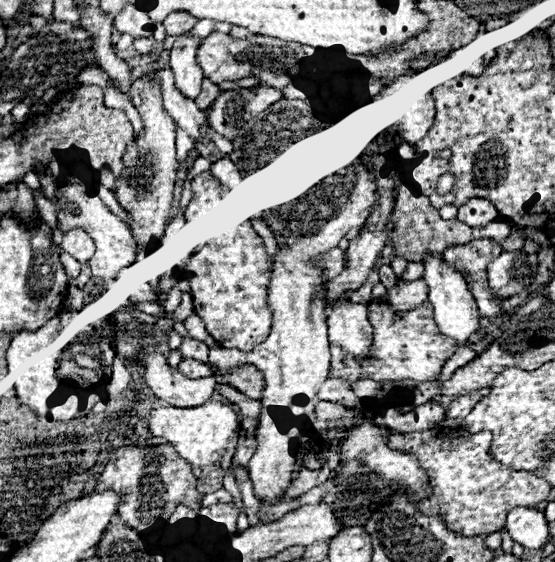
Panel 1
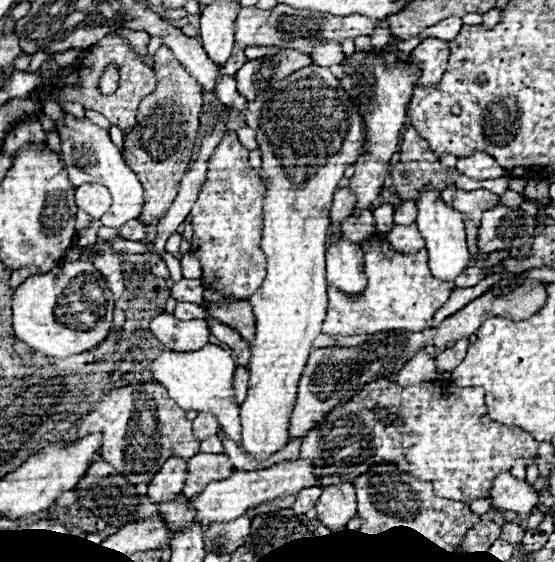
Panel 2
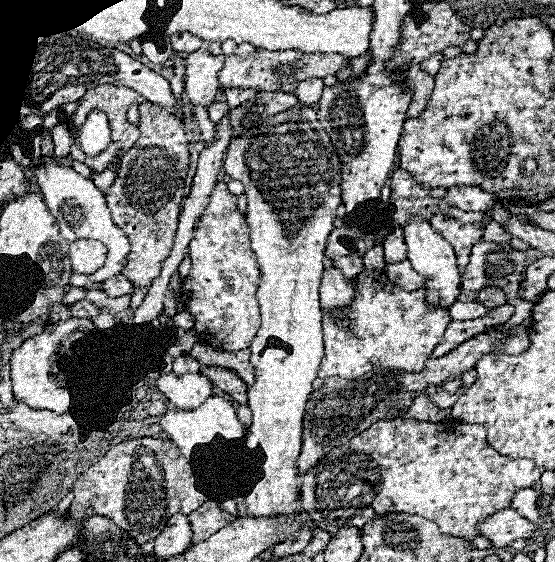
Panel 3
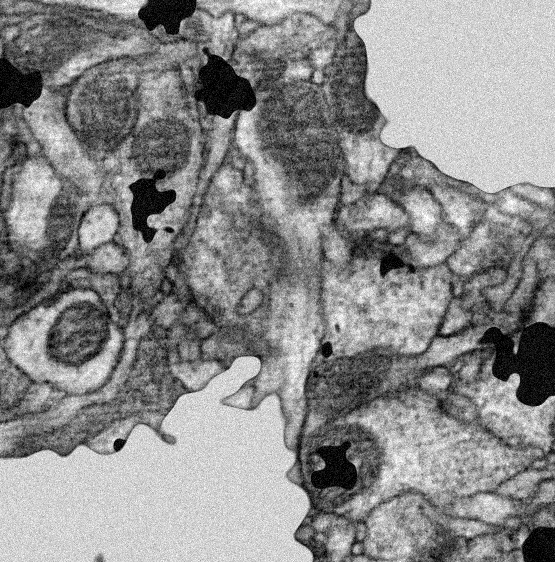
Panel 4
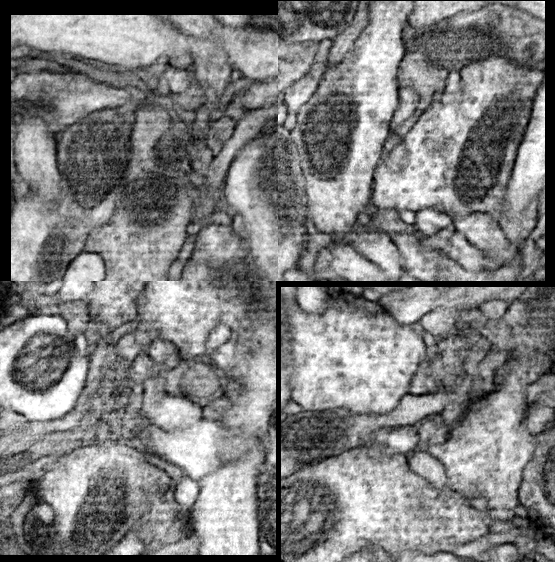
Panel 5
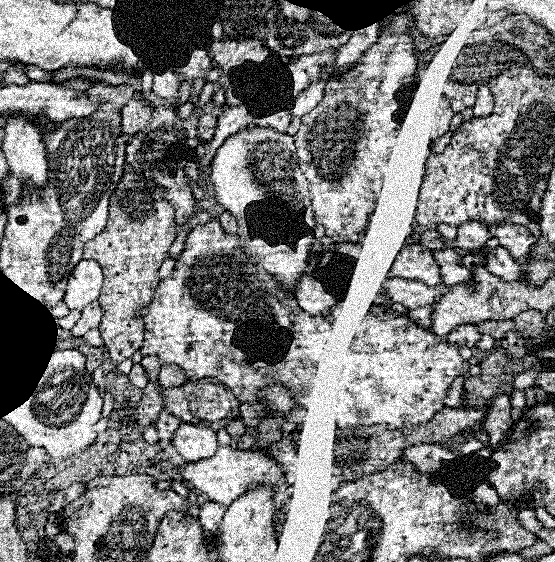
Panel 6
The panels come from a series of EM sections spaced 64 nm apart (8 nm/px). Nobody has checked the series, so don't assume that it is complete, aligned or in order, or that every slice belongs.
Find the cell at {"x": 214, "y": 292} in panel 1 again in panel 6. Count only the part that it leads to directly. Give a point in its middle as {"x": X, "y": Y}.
{"x": 215, "y": 314}

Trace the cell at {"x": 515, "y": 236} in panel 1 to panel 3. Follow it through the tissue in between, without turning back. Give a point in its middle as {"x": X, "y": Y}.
{"x": 494, "y": 233}

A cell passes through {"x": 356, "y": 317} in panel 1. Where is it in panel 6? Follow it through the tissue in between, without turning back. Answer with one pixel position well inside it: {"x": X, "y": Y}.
{"x": 316, "y": 296}

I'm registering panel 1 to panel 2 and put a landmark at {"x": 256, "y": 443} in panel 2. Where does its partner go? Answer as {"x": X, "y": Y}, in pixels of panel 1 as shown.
{"x": 264, "y": 495}

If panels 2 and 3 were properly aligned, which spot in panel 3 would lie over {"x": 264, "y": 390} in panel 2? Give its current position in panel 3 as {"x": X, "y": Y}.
{"x": 266, "y": 435}

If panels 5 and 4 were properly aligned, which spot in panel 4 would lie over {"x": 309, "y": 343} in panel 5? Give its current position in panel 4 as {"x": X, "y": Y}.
{"x": 335, "y": 291}

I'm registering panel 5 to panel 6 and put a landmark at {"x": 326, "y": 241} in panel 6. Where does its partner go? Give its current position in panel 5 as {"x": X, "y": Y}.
{"x": 314, "y": 231}

